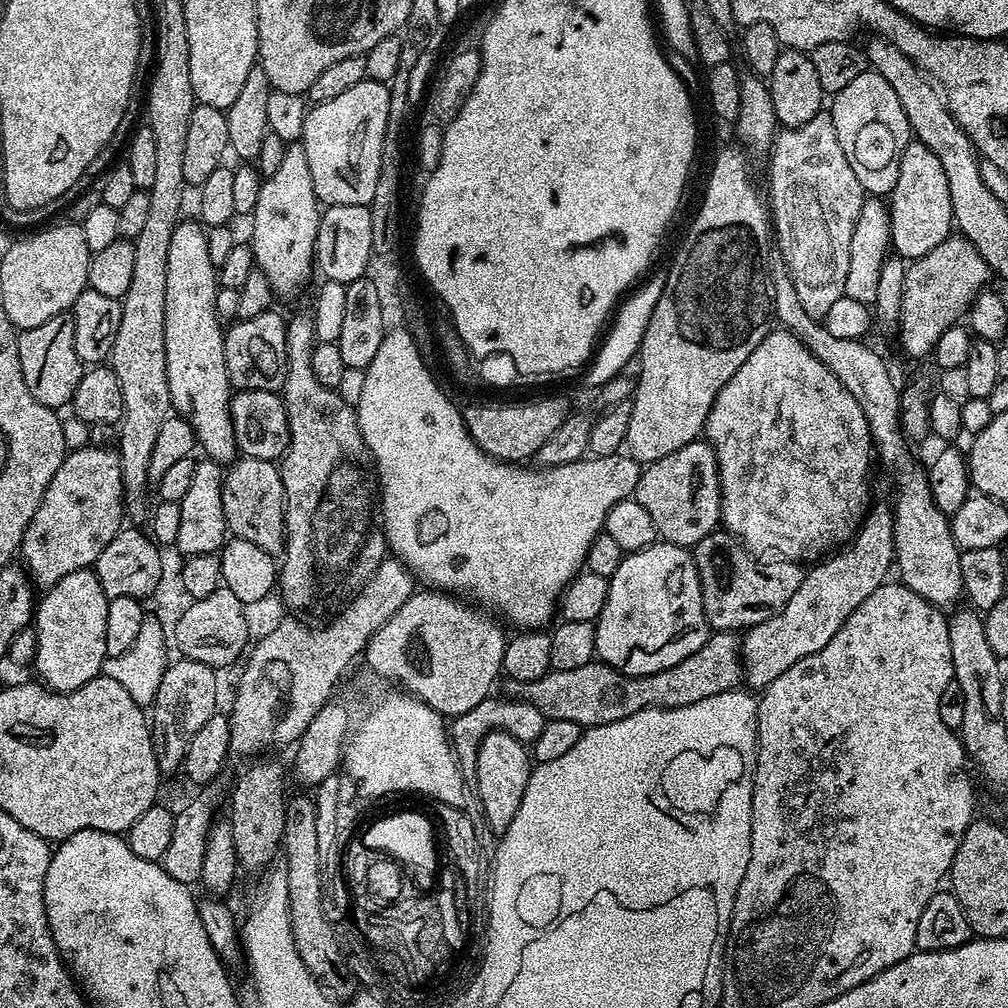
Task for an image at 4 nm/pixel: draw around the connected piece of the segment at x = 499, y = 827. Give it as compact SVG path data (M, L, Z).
M508 732L486 734L482 743L476 747L474 781L476 792L480 795L480 808L484 811L484 820L490 831L502 834L510 822L514 822L514 814L518 814L518 806L522 802L522 794L526 794L526 782L533 767L529 749Z

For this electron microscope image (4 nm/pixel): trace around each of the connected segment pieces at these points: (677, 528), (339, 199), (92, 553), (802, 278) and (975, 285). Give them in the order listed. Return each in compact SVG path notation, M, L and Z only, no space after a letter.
M701 438L690 442L686 446L682 446L682 450L674 450L674 454L666 454L666 458L658 458L658 462L647 465L640 473L640 481L634 493L635 500L646 509L646 514L650 514L650 518L654 521L654 530L657 537L665 544L677 544L686 549L693 549L698 542L702 542L702 538L706 538L706 534L717 531L718 525L721 523L720 519L720 467L716 464L716 451L713 450L712 445L708 443L707 439Z
M371 78L358 82L358 86L350 86L350 90L345 90L339 98L330 98L330 102L313 104L309 107L302 143L306 150L306 162L310 162L310 178L314 182L314 194L320 199L321 205L371 205L374 190L378 187L378 174L382 166L382 146L388 129L389 114L389 85L383 80Z
M108 446L87 447L80 448L77 452L76 449L69 451L64 457L62 466L58 466L54 478L50 478L50 486L46 486L42 506L34 510L34 518L30 518L30 526L20 543L19 559L24 559L23 567L37 589L50 589L58 582L62 582L66 574L74 574L74 570L92 568L98 554L102 554L102 550L110 546L110 542L119 534L125 523L126 509L119 451Z
M819 111L805 125L797 128L781 127L772 142L771 156L766 196L770 201L774 244L790 270L798 298L804 301L811 316L822 318L830 306L844 295L846 269L850 266L850 234L854 234L854 222L858 222L858 210L862 210L866 193L858 178L854 178L854 170L850 170L850 162L846 162L842 146L838 146L838 134L834 134L834 122L827 111Z
M961 234L947 236L930 254L907 265L906 286L902 298L902 314L898 325L900 344L912 356L933 351L942 338L942 330L957 323L967 313L972 300L985 287L990 269L978 250Z

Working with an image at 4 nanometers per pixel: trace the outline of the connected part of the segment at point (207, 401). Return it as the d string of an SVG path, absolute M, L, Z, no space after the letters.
M193 220L179 221L166 258L166 378L175 415L190 422L203 455L228 466L237 459L238 449L230 414L234 389L226 374L225 329L214 310L218 268L210 262L205 229Z

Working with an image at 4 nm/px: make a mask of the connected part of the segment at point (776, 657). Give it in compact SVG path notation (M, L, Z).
M873 503L860 521L855 536L835 554L821 559L805 571L802 586L794 590L790 602L786 602L786 606L782 606L774 618L756 624L743 633L743 679L747 687L763 690L767 684L774 682L774 678L778 678L778 674L790 670L794 662L802 662L802 658L818 654L818 650L822 650L822 646L826 646L826 642L830 642L830 638L842 630L846 618L850 618L850 614L854 614L854 610L858 610L858 606L862 606L862 602L866 602L866 598L870 598L878 586L886 583L895 559L891 507L887 503Z

